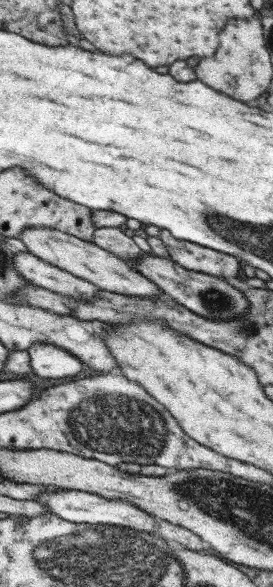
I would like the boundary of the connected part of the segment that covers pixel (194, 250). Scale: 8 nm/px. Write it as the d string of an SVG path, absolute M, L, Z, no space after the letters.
M160 230L157 239L166 247L169 259L184 270L217 278L236 277L240 271L240 263L230 255L220 254L195 243L173 239L165 230Z

